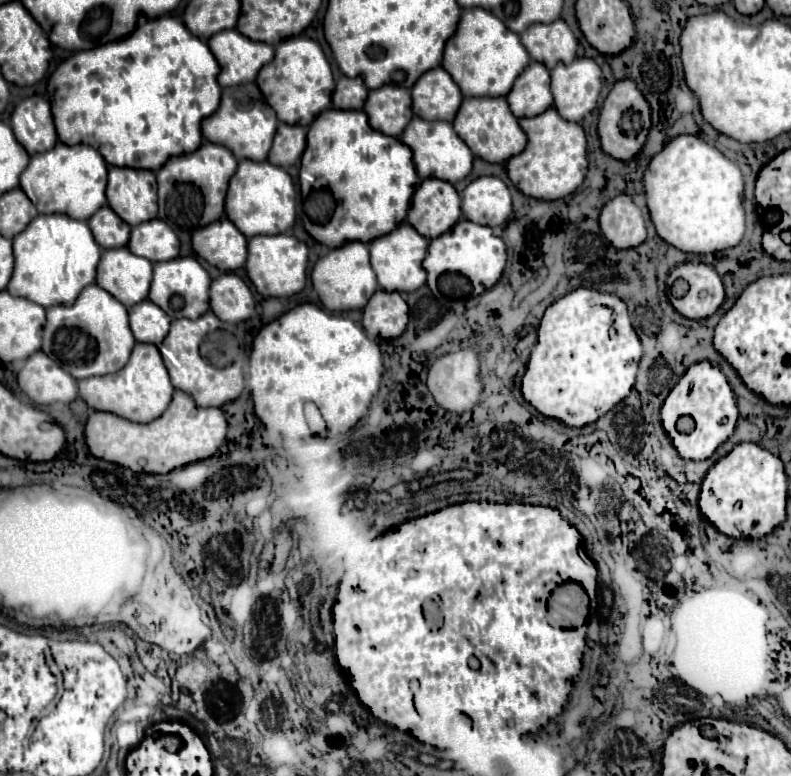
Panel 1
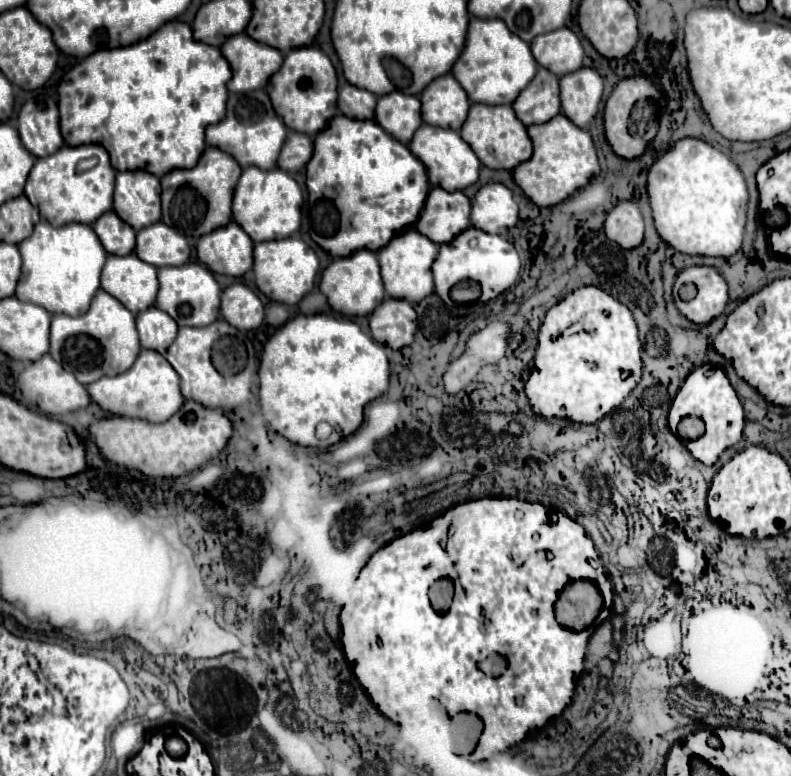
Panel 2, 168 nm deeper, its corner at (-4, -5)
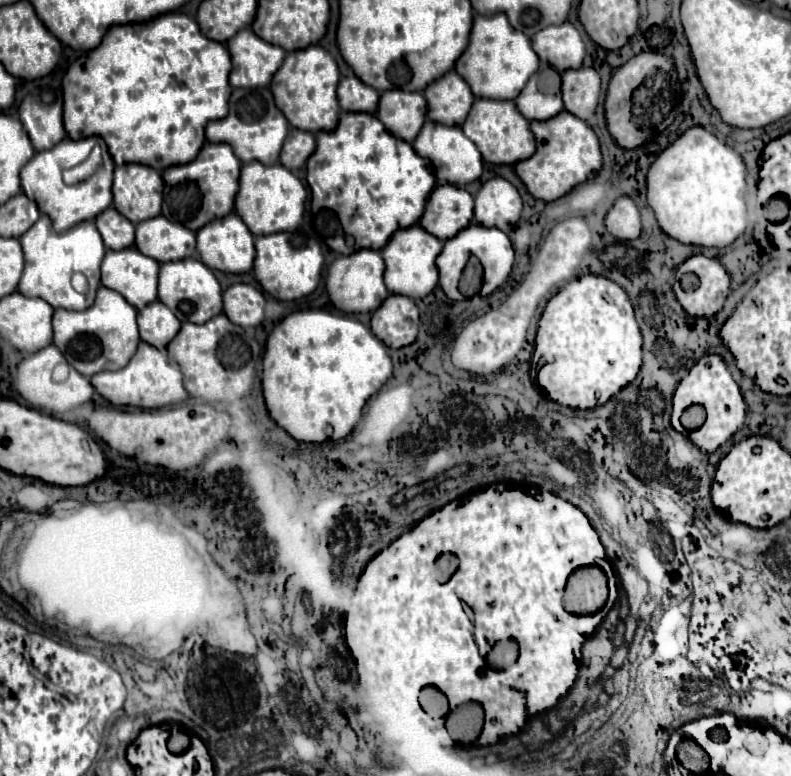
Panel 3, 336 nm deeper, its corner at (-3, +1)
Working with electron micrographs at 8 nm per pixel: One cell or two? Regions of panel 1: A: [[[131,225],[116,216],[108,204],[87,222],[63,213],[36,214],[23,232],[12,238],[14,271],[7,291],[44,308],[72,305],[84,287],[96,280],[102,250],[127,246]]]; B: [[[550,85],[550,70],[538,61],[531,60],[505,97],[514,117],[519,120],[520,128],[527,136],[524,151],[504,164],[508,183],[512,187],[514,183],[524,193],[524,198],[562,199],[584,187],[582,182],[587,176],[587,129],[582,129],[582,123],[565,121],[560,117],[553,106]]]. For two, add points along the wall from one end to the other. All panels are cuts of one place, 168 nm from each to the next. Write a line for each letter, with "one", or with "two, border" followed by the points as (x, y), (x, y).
A: two, border (87, 222), (93, 238), (102, 249)
B: two, border (553, 106), (549, 106), (534, 116), (524, 116), (519, 120)

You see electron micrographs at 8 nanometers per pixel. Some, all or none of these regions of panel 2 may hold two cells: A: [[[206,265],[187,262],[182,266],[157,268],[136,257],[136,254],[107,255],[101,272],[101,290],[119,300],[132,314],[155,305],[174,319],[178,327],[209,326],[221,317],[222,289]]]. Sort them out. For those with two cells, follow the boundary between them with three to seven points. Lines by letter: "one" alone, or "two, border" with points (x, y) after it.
A: two, border (157, 269), (158, 290), (155, 304)

